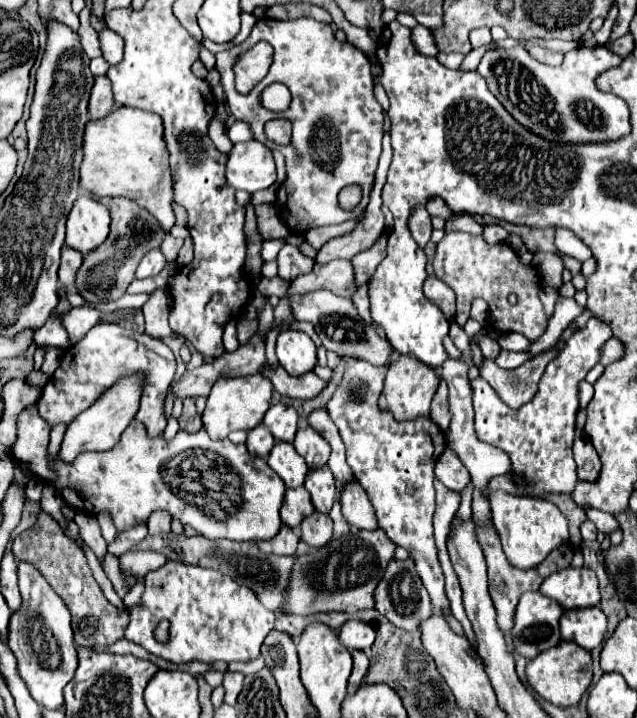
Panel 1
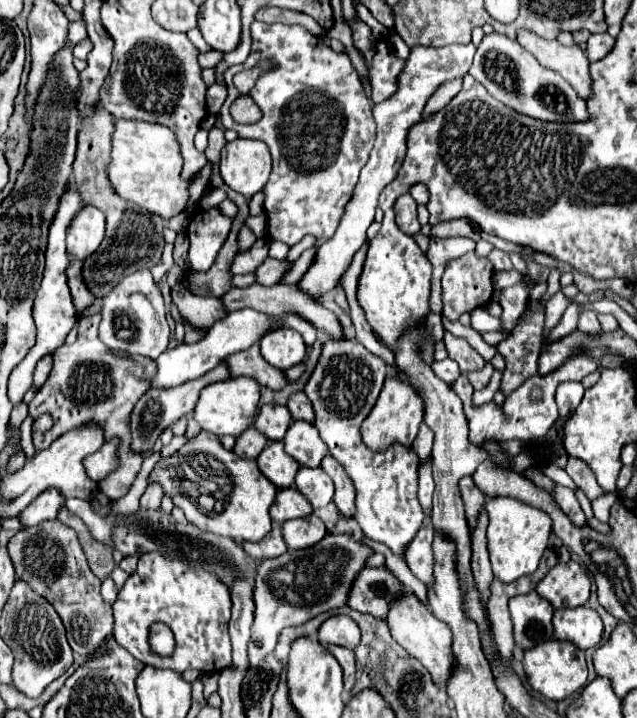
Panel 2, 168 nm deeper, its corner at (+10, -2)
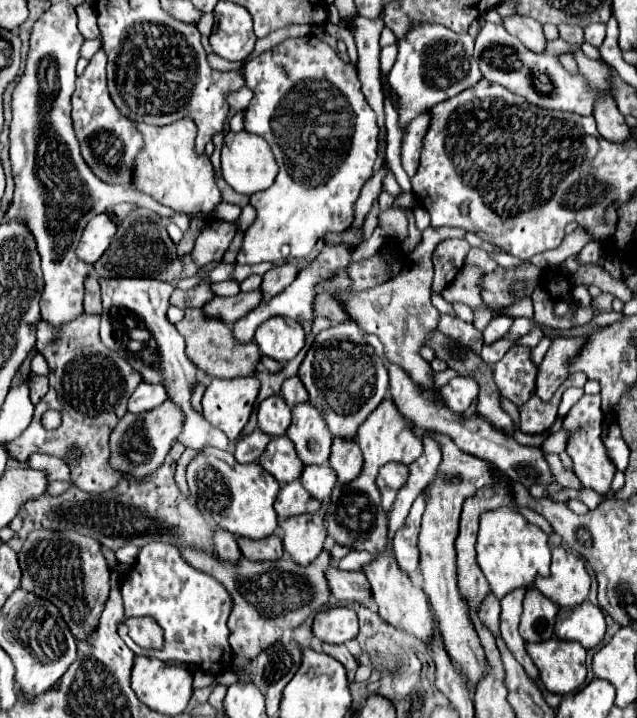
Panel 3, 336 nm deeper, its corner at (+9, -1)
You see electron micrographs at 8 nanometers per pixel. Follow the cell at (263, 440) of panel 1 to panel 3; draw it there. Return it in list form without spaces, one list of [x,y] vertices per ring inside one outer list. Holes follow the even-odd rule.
[[[259,428],[253,430],[251,434],[239,438],[237,444],[235,444],[235,460],[241,462],[241,464],[255,462],[263,454],[263,450],[269,444],[269,440],[271,440],[269,434],[261,432]]]

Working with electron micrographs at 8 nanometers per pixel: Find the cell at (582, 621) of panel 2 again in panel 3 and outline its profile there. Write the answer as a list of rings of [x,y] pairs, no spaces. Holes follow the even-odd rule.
[[[583,602],[575,608],[561,608],[555,624],[555,636],[559,640],[575,640],[585,648],[601,644],[605,636],[605,618],[599,606]]]

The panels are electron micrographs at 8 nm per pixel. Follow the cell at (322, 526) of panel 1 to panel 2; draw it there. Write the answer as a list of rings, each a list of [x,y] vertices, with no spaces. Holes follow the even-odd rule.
[[[308,515],[282,523],[282,537],[290,549],[308,549],[326,535],[326,527],[320,517]]]

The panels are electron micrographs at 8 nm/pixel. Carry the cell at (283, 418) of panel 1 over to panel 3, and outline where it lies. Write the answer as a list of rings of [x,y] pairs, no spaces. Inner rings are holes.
[[[281,396],[265,398],[257,410],[257,422],[269,436],[285,436],[291,424],[291,410]]]

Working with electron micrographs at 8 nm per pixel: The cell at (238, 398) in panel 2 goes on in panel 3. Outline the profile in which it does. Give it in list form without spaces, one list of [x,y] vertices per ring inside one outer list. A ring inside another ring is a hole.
[[[257,376],[233,380],[213,378],[203,394],[203,416],[211,426],[223,430],[227,438],[235,442],[253,412],[257,394]]]

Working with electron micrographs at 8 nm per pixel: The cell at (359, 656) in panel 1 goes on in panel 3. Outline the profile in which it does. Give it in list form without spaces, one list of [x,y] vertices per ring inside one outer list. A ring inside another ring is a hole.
[[[323,644],[323,652],[333,656],[335,660],[339,660],[347,670],[347,680],[353,682],[353,676],[357,670],[357,660],[353,658],[353,654],[345,646],[335,646],[335,644]]]

